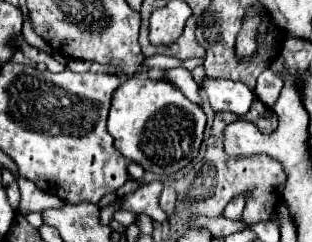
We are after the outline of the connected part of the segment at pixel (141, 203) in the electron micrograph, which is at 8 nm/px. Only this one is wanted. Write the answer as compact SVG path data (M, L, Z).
M153 180L149 184L143 184L135 192L125 194L125 198L121 200L121 210L147 214L149 218L153 218L157 222L165 222L167 214L159 206L161 190L163 190L163 182L161 180Z

